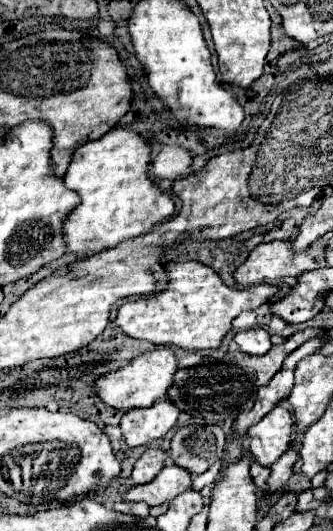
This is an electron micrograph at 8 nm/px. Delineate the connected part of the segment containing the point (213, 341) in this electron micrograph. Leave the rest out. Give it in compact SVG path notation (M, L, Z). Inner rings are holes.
M168 263L166 265L168 285L164 291L140 297L136 301L126 301L118 309L116 325L134 339L146 339L154 345L174 345L188 351L218 349L222 337L230 331L230 323L242 311L252 311L266 303L278 287L272 285L252 285L246 289L230 289L222 283L220 275L198 263Z

